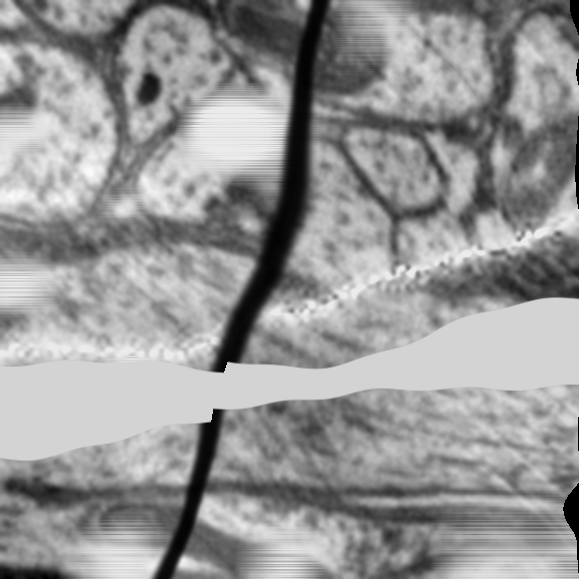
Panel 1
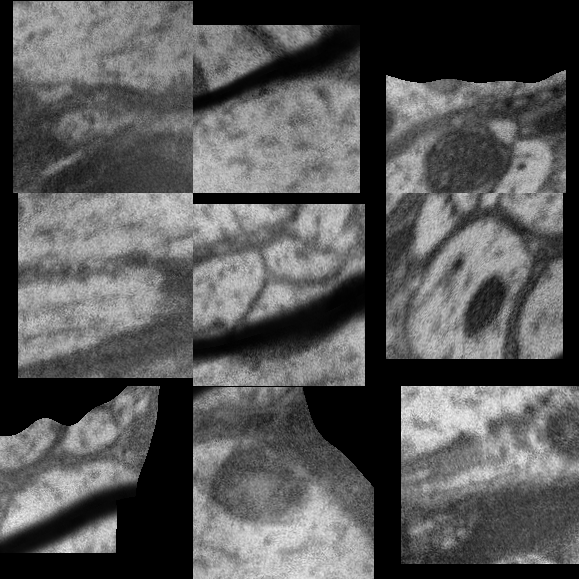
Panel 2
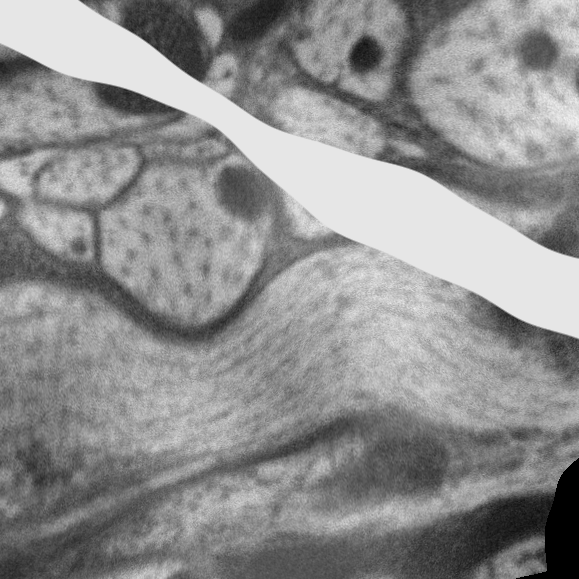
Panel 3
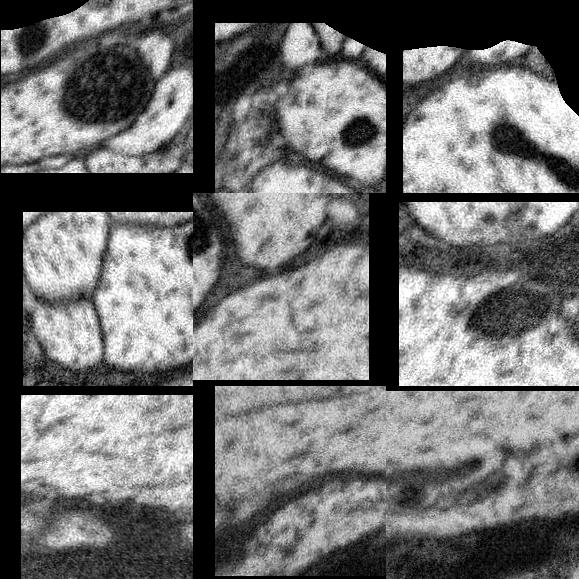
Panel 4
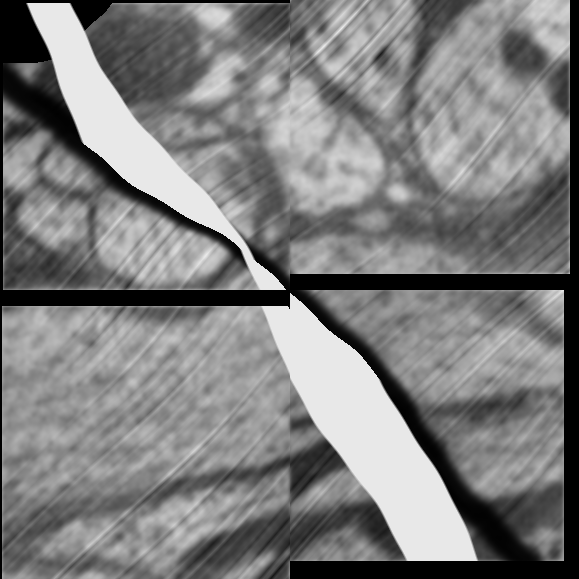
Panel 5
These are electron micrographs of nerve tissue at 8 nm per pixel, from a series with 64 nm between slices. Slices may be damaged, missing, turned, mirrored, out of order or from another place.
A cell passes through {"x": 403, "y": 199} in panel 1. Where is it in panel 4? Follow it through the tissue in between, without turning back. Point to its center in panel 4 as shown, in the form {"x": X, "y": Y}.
{"x": 61, "y": 257}

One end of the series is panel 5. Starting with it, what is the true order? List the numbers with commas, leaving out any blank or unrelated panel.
5, 1, 3, 4, 2

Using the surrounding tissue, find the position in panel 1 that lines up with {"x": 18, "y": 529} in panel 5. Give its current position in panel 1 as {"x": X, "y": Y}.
{"x": 505, "y": 516}

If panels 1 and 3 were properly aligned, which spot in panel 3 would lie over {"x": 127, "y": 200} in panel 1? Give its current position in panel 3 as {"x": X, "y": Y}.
{"x": 399, "y": 143}

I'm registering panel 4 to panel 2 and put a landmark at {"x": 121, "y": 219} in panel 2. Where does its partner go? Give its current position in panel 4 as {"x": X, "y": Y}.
{"x": 139, "y": 453}

